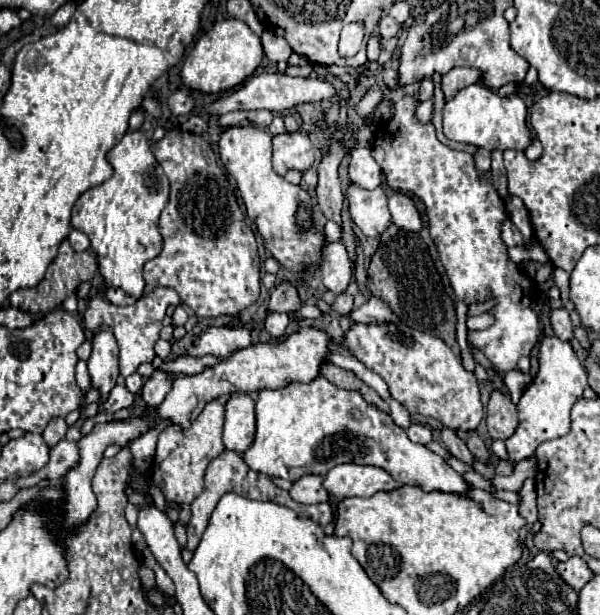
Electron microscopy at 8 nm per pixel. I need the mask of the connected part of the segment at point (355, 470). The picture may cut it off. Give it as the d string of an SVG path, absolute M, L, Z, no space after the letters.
M338 465L324 477L324 487L338 499L346 497L372 497L378 491L394 491L400 485L388 471L372 465Z

